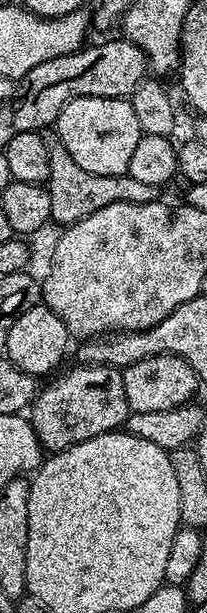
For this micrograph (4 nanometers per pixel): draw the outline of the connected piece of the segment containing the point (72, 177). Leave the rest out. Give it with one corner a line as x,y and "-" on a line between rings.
57,133
46,135
48,145
48,177
44,184
46,192
50,194
52,209
51,220
56,224
69,225
96,213
96,209
104,209
104,205
117,203
153,203
159,198
159,188
144,185
136,181
130,174
124,175
97,175
88,173
88,169
80,169
76,161
72,161
72,153
64,149

